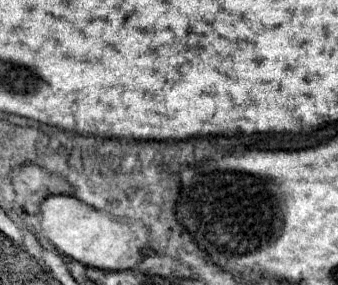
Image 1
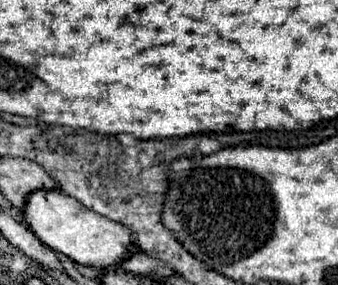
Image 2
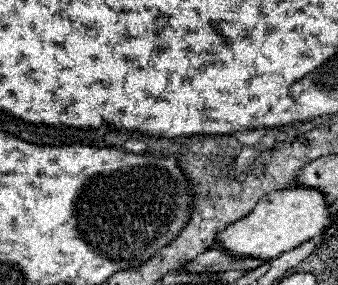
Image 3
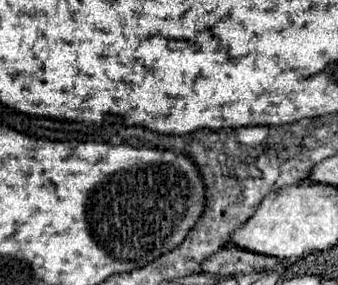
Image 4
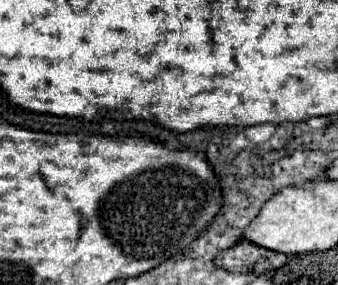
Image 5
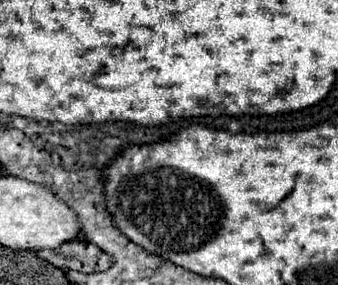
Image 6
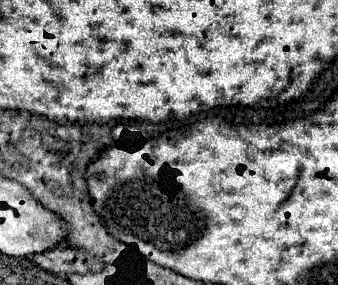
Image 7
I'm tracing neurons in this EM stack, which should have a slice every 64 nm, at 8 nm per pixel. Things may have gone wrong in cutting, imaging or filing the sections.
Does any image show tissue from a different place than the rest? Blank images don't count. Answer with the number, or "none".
none

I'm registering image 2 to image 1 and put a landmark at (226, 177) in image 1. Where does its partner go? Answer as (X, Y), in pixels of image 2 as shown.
(229, 174)

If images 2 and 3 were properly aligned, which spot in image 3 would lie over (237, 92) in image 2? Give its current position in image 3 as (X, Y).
(99, 93)

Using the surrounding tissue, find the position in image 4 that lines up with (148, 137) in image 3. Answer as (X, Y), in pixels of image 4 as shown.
(148, 136)

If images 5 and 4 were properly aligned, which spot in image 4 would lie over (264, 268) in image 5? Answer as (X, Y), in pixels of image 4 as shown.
(265, 271)

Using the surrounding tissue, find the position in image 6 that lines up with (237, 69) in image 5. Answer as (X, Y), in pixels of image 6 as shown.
(97, 71)

